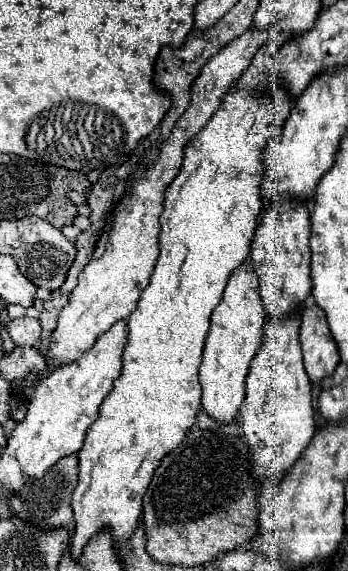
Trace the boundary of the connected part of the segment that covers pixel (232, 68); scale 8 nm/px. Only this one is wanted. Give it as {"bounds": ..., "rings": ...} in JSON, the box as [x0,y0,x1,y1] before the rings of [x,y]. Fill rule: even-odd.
{"bounds":[42,26,264,376],"rings":[[[252,26],[248,32],[242,36],[234,38],[228,42],[218,54],[214,54],[206,66],[200,70],[198,78],[192,84],[192,94],[190,94],[190,106],[188,110],[176,120],[170,136],[160,144],[160,154],[154,160],[150,168],[130,186],[128,196],[124,202],[118,206],[120,210],[114,216],[112,230],[110,230],[110,240],[100,258],[90,260],[84,270],[78,276],[78,284],[70,296],[70,302],[66,308],[60,312],[58,326],[52,334],[52,344],[46,354],[48,360],[48,370],[42,376],[48,376],[54,372],[58,366],[72,362],[82,356],[84,350],[92,348],[96,338],[110,330],[110,326],[118,320],[128,318],[136,302],[140,300],[142,290],[148,286],[150,274],[156,266],[158,258],[158,234],[160,234],[160,214],[164,208],[164,190],[168,184],[174,180],[174,176],[180,172],[180,164],[184,158],[184,148],[188,140],[192,140],[212,118],[212,114],[218,110],[224,94],[232,86],[234,80],[242,76],[242,72],[250,66],[252,56],[256,50],[264,44],[264,32]]]}

